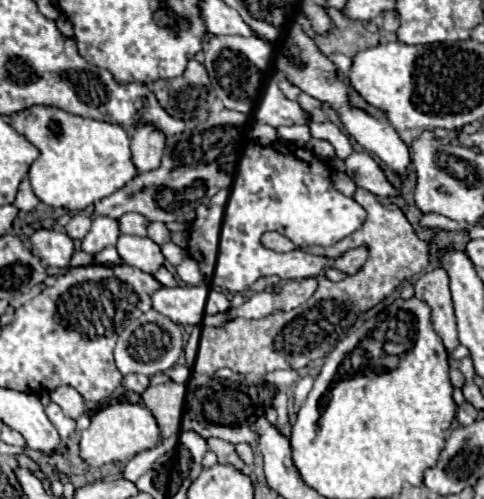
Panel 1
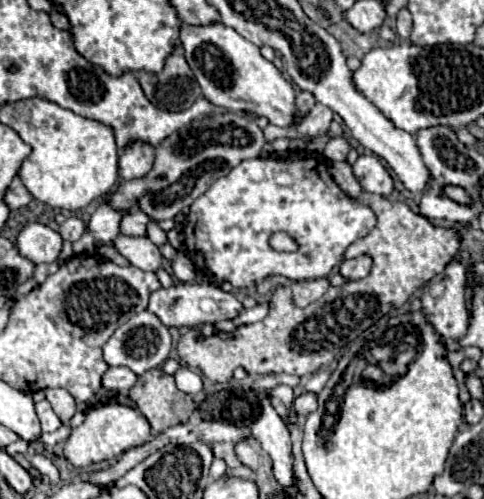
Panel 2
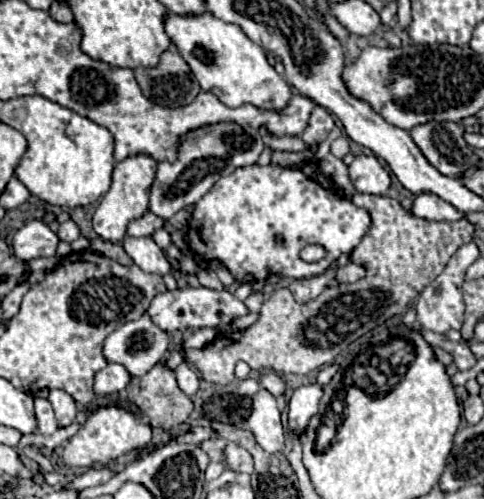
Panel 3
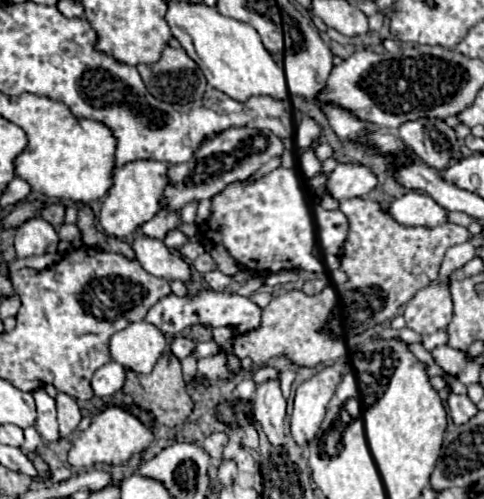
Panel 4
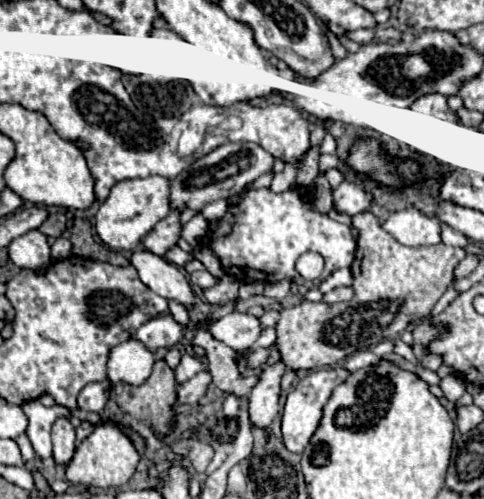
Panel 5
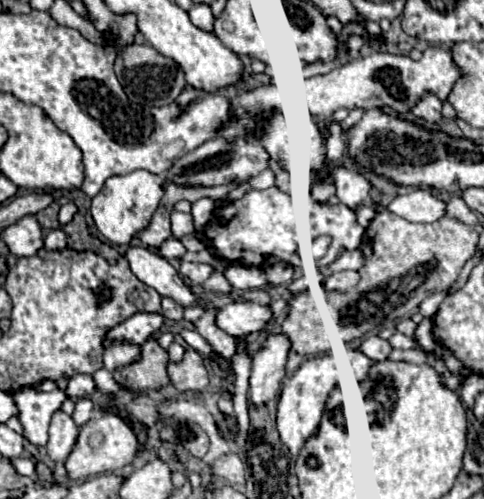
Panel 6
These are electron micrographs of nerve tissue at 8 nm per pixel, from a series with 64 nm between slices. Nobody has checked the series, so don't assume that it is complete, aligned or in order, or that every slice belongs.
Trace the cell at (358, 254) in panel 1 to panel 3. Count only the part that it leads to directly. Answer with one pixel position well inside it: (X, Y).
(351, 272)

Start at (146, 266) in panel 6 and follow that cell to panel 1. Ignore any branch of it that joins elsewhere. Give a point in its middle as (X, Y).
(137, 251)

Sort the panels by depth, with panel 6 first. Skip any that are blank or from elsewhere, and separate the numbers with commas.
6, 5, 4, 3, 2, 1

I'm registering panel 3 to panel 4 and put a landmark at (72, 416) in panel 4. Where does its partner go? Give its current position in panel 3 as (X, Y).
(68, 417)

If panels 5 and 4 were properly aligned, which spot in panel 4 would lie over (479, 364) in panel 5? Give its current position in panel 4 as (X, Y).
(472, 350)

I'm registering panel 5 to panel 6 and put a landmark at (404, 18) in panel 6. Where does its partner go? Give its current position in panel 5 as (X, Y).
(401, 8)

